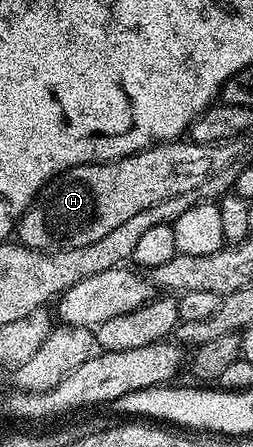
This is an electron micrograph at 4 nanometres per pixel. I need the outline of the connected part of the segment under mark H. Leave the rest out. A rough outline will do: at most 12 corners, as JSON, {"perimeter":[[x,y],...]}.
{"perimeter":[[158,143],[69,167],[25,209],[36,251],[94,245],[196,191],[237,144]]}

